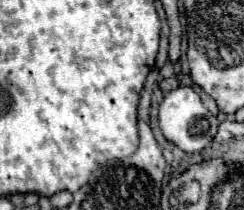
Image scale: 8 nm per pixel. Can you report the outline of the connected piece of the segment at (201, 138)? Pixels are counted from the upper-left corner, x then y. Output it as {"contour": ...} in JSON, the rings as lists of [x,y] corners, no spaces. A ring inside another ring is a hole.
{"contour":[[[178,86],[176,90],[170,90],[160,102],[160,130],[166,136],[166,140],[180,146],[184,152],[200,152],[214,140],[214,134],[218,130],[218,118],[204,108],[194,88]]]}

